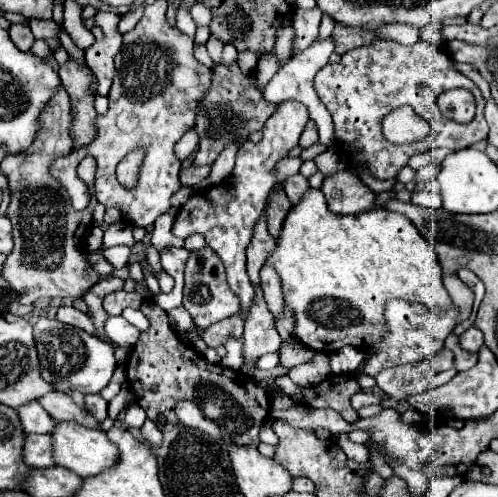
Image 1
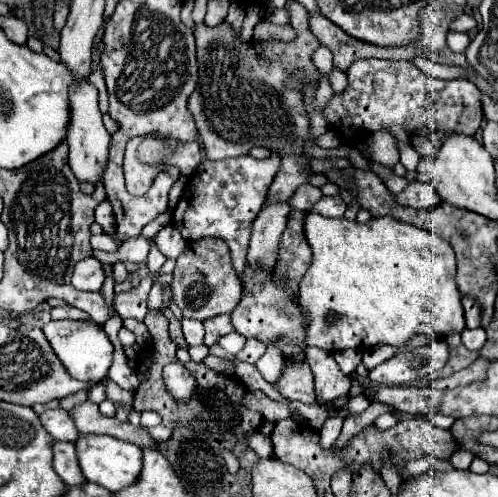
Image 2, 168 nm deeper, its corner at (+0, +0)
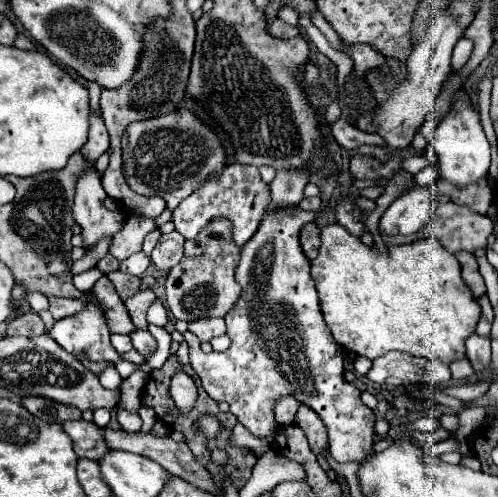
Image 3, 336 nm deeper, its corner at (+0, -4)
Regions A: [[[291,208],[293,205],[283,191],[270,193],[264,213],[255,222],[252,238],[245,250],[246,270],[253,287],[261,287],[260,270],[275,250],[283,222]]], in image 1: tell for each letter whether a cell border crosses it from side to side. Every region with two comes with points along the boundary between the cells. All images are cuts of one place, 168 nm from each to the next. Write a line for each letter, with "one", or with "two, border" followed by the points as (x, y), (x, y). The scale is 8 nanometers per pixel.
A: two, border (264, 211), (268, 232), (276, 240)

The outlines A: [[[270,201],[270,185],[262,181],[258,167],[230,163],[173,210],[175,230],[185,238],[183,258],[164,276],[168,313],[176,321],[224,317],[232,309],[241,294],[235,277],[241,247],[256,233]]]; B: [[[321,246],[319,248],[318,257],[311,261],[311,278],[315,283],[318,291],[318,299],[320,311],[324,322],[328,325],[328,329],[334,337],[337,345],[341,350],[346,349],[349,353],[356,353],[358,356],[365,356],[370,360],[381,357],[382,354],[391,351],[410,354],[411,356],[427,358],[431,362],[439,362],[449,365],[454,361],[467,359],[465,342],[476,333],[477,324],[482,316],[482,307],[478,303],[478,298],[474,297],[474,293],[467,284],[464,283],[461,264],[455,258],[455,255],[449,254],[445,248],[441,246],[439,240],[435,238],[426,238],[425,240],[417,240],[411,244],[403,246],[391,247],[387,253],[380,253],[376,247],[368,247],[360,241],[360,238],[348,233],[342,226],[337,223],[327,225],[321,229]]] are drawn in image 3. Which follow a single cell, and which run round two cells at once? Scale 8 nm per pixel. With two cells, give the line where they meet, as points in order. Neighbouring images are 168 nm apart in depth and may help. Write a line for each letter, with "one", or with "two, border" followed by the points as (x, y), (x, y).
A: two, border (185, 239), (193, 237), (211, 220), (225, 218), (232, 226), (232, 239), (240, 247)
B: one

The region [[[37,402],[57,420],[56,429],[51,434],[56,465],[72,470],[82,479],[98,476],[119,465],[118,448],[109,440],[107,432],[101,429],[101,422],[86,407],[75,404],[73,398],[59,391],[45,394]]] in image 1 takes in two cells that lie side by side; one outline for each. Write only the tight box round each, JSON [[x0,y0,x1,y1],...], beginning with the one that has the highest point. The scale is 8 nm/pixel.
[[37,391,101,429],[51,422,119,479]]

